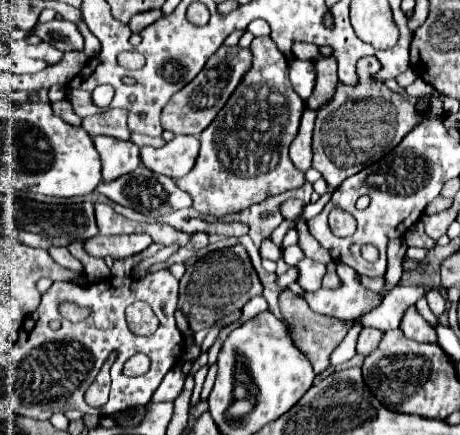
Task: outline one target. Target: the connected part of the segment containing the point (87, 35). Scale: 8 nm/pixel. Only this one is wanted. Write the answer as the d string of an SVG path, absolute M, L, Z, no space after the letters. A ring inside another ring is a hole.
M84 21L77 22L77 28L79 28L79 32L81 32L83 38L85 38L85 54L87 54L87 58L97 56L97 54L99 54L99 48L101 48L101 44L97 42L97 38L91 34L91 30L87 28L87 24Z

